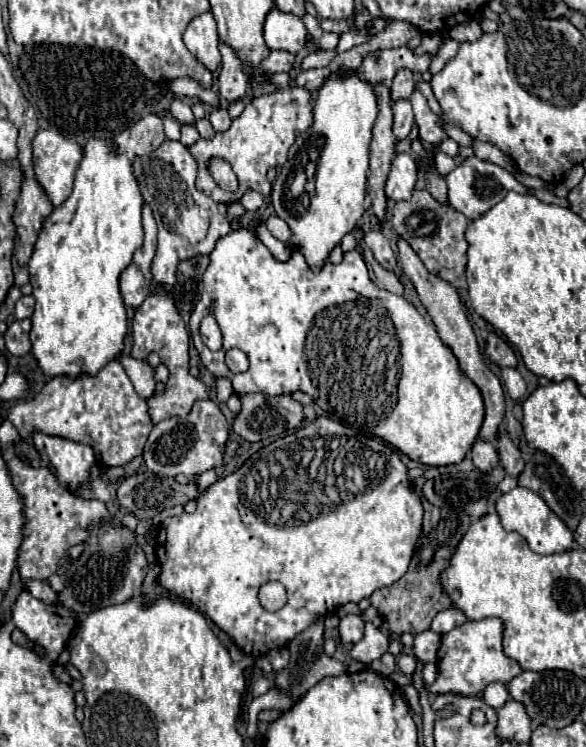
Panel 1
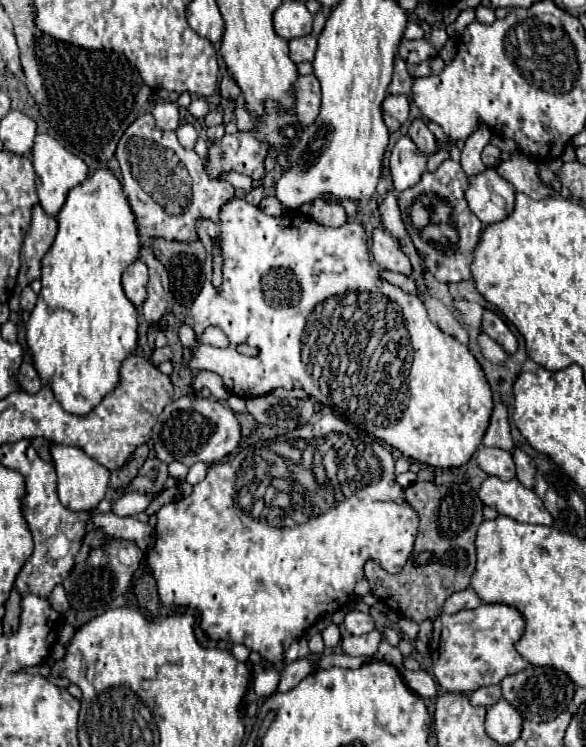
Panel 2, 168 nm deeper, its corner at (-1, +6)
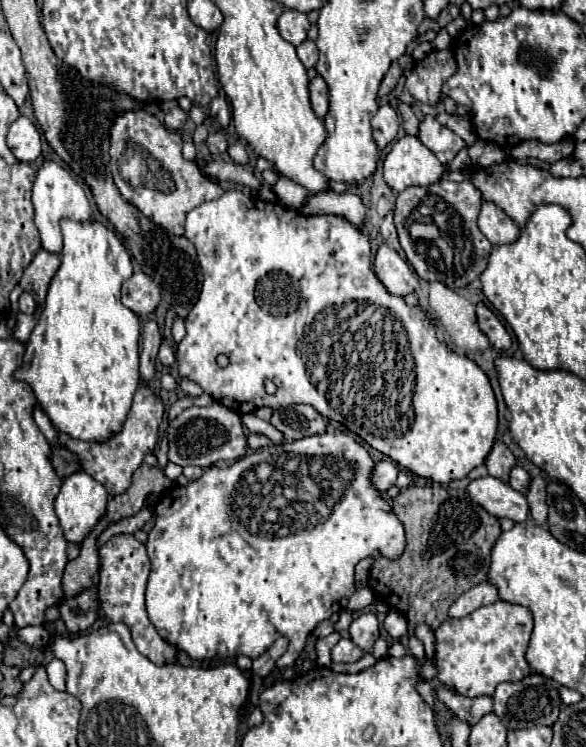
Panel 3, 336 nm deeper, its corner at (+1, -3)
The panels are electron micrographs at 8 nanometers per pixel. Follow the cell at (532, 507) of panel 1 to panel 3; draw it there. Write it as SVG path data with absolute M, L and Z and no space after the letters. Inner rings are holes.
M484 476L468 484L468 494L474 502L484 506L492 516L510 518L514 522L524 522L528 518L528 504L524 494L510 488L506 482Z

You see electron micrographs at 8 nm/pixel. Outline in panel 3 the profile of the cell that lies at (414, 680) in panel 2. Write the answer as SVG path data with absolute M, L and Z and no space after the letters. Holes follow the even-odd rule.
M440 688L436 690L436 698L444 702L462 722L474 726L484 714L492 712L492 698L490 696L478 696L478 698L468 698L462 696L450 688Z

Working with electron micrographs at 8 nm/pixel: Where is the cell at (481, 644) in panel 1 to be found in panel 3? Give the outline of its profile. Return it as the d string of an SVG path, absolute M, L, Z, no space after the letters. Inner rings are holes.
M498 600L482 606L460 620L446 620L436 634L438 680L464 696L492 696L500 682L516 682L532 670L526 662L526 648L534 628L534 618L526 606Z

